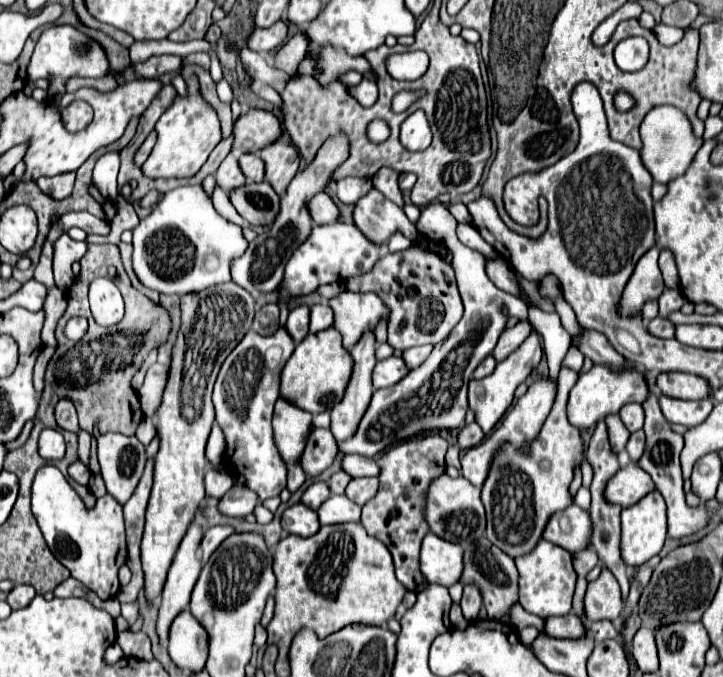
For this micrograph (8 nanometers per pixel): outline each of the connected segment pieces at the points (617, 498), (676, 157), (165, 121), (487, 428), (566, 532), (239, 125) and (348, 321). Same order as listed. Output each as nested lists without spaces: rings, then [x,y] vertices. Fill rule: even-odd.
[[[637,464],[621,468],[605,488],[605,498],[611,504],[619,504],[623,508],[637,504],[647,492],[653,492],[655,484],[651,476],[639,468]]]
[[[659,106],[653,108],[643,124],[641,124],[641,140],[643,140],[643,148],[641,148],[641,160],[645,164],[645,168],[651,172],[655,182],[671,182],[673,178],[685,174],[685,170],[689,168],[691,160],[695,158],[697,150],[701,148],[703,140],[695,138],[691,132],[691,124],[687,120],[687,116],[681,110],[675,110],[673,106]]]
[[[191,76],[187,80],[187,96],[175,96],[173,104],[161,114],[161,118],[155,124],[157,142],[143,164],[143,174],[147,178],[191,178],[199,172],[199,168],[209,158],[215,144],[221,140],[219,120],[215,110],[209,106],[207,100],[203,100],[199,90],[197,76]]]
[[[533,332],[527,342],[523,342],[509,358],[505,358],[503,362],[497,362],[497,368],[491,376],[485,376],[483,380],[471,380],[469,384],[469,406],[471,410],[475,412],[475,422],[481,426],[481,430],[485,434],[489,434],[493,430],[493,426],[499,422],[499,418],[505,414],[505,410],[511,406],[513,402],[513,394],[515,394],[515,388],[525,382],[525,378],[531,374],[531,370],[539,364],[541,360],[541,344],[539,344],[539,338],[537,334]]]
[[[571,504],[567,510],[553,514],[551,522],[547,522],[547,530],[543,530],[543,538],[571,554],[585,550],[591,538],[589,512],[581,510],[577,504]]]
[[[251,108],[233,122],[233,150],[259,152],[281,136],[281,120],[265,110]]]
[[[343,290],[327,302],[333,310],[333,328],[343,336],[343,348],[351,350],[365,332],[375,332],[381,320],[389,318],[387,306],[375,292],[349,292]]]

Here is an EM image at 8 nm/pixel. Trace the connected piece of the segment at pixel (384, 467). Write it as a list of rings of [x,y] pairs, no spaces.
[[[419,434],[419,438],[409,438],[407,442],[387,448],[381,456],[377,456],[379,490],[361,512],[361,524],[367,534],[381,540],[389,548],[397,580],[411,592],[421,592],[427,586],[425,576],[419,572],[419,548],[423,534],[429,532],[423,518],[425,490],[433,478],[445,472],[447,446],[447,440],[439,434]]]

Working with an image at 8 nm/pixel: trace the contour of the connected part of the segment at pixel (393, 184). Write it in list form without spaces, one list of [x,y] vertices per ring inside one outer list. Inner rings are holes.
[[[381,168],[371,180],[373,180],[373,186],[385,196],[389,198],[391,202],[395,202],[397,206],[403,206],[403,196],[401,196],[401,190],[397,186],[397,178],[399,174],[391,168]]]

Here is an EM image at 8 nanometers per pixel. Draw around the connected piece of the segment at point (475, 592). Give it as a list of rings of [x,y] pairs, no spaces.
[[[469,584],[465,586],[463,590],[463,598],[461,598],[461,610],[463,610],[463,616],[473,622],[477,618],[477,612],[481,608],[483,600],[481,600],[481,594],[479,594],[479,588],[475,584]]]

